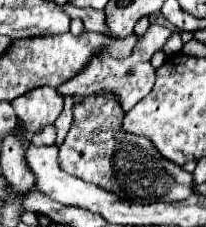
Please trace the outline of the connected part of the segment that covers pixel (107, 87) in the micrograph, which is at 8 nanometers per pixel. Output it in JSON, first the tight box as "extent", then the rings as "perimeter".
{"extent":[56,25,170,113],"perimeter":[[[150,25],[148,31],[142,37],[138,37],[138,43],[134,45],[132,53],[126,59],[114,59],[106,49],[102,49],[100,53],[96,53],[88,61],[88,65],[78,75],[74,75],[72,79],[58,85],[58,89],[56,89],[58,95],[62,95],[62,97],[66,97],[66,95],[88,97],[88,95],[112,93],[112,95],[118,97],[124,113],[128,113],[154,87],[154,67],[150,65],[150,57],[158,49],[162,49],[162,45],[166,43],[168,37],[170,37],[170,29],[160,27],[160,25]]]}

